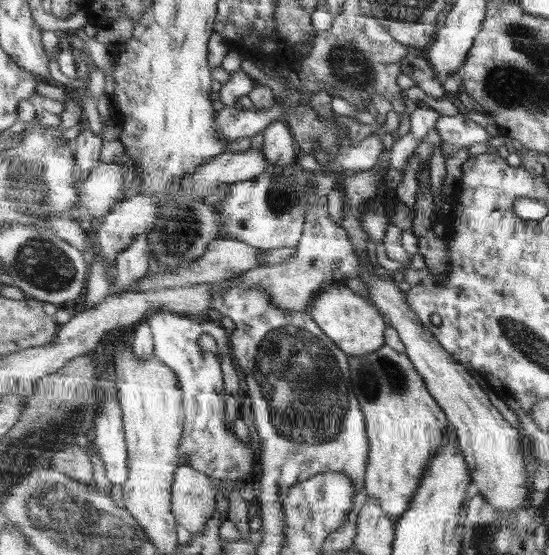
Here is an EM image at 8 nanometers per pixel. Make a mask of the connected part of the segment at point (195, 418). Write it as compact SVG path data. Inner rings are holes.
M156 310L150 313L145 321L149 325L153 335L153 354L158 356L165 364L168 364L168 367L172 368L172 371L179 379L181 391L183 392L186 423L184 423L180 453L190 455L190 459L188 461L184 460L184 463L211 475L212 479L216 479L216 483L219 483L221 491L230 493L232 490L240 489L244 483L230 483L230 481L242 481L242 479L246 481L248 473L253 468L252 454L254 454L254 448L253 451L250 451L242 441L236 439L233 429L230 429L228 425L224 425L226 423L226 419L224 419L226 393L224 393L225 385L223 383L223 373L218 356L221 353L228 352L226 351L228 349L228 333L222 327L218 327L214 322L196 323L196 321L190 321L188 317L184 317L184 314L172 313L166 310ZM205 335L212 336L215 339L219 353L206 352L204 350L203 337Z

